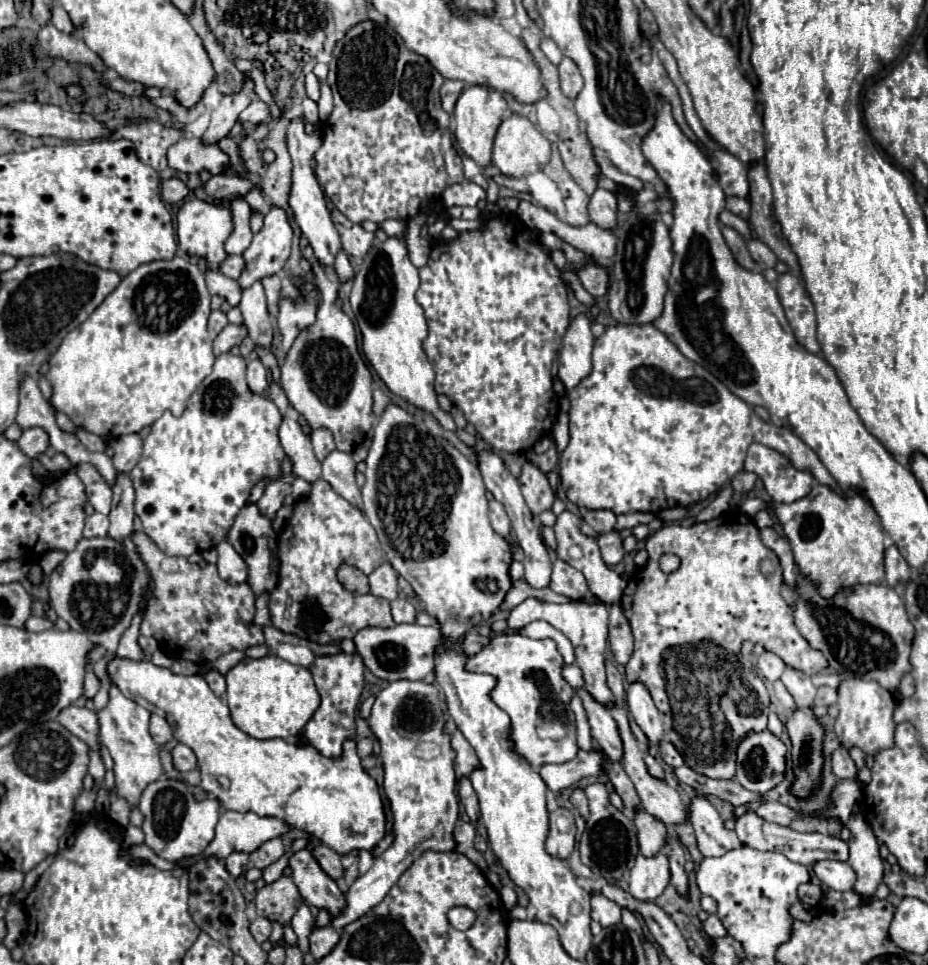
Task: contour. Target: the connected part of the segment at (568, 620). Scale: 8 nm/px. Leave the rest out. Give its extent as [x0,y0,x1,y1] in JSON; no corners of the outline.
[508,598,614,706]

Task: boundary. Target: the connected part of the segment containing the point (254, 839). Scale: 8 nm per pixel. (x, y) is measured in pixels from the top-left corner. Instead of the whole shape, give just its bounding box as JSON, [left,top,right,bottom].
[204,810,290,858]

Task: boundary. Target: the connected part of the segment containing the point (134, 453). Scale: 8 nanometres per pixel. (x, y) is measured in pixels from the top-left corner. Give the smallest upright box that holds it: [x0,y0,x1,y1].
[110,434,142,474]

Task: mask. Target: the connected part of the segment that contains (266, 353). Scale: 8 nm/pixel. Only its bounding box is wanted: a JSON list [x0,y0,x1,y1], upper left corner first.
[256,346,280,382]

